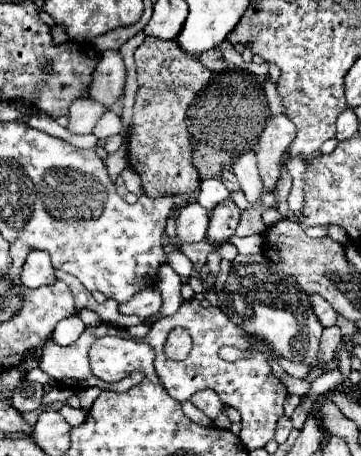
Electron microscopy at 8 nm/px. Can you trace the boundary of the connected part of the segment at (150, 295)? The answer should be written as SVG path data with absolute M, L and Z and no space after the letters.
M157 287L151 289L143 289L143 293L137 293L135 297L131 297L131 301L119 305L119 313L121 315L137 315L137 317L149 317L159 313L161 307L161 293Z

